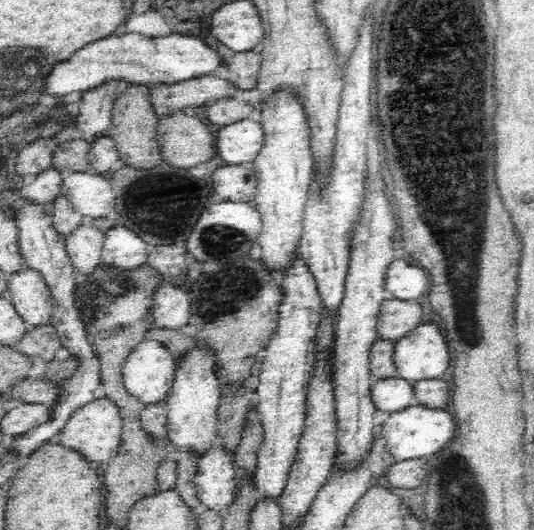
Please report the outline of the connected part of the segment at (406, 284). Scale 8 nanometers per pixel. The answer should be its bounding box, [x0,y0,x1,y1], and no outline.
[385,257,429,302]

